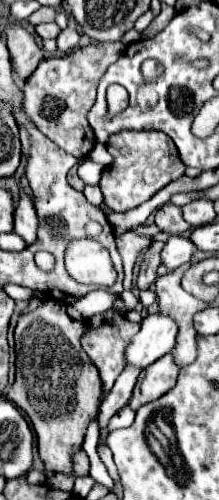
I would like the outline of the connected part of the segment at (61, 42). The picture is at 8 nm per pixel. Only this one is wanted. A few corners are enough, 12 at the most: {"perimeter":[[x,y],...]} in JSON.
{"perimeter":[[70,17],[70,27],[56,37],[58,53],[80,49],[80,33],[76,21]]}

